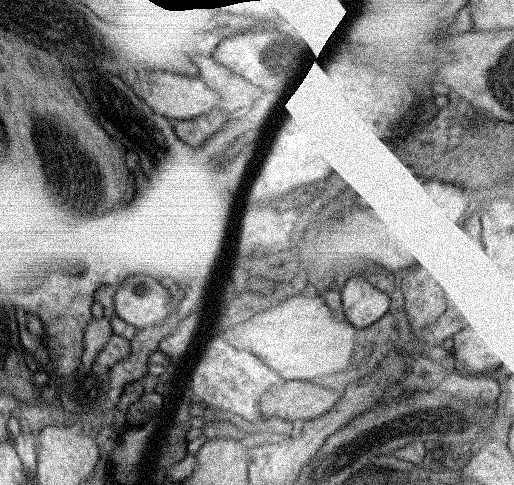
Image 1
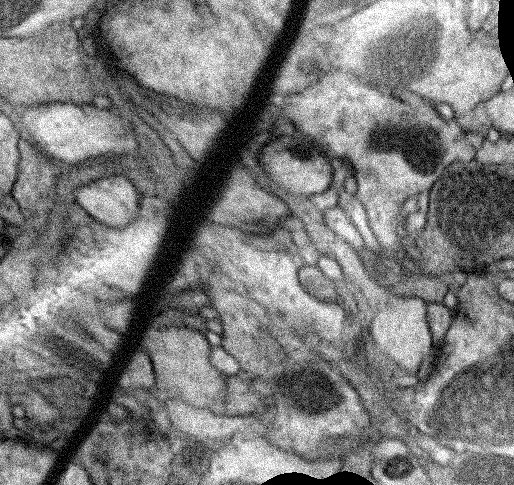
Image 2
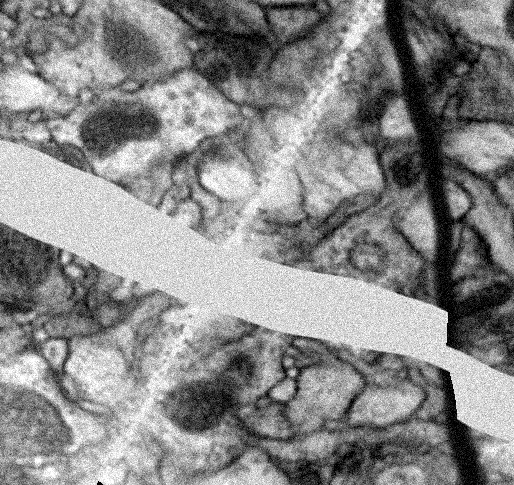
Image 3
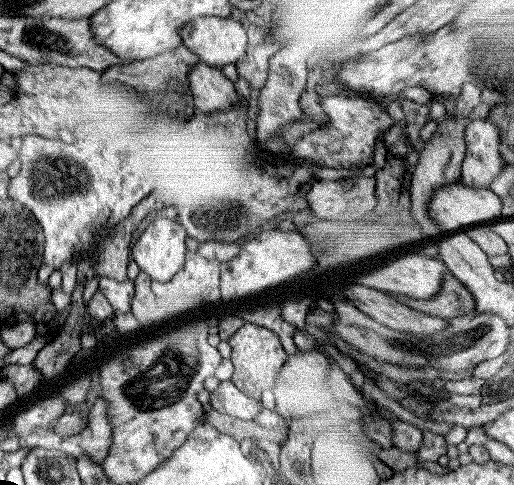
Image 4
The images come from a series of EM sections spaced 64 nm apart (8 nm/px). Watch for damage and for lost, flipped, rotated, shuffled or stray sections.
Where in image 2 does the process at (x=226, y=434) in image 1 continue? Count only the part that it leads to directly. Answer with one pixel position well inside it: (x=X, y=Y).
(x=174, y=318)

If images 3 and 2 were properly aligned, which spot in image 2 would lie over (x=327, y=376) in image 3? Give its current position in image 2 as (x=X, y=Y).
(x=176, y=336)

